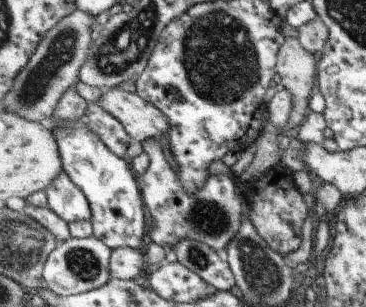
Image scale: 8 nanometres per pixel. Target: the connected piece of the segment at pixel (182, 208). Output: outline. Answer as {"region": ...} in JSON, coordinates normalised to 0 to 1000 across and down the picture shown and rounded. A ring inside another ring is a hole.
{"region":[[[399,453],[388,469],[413,515],[407,550],[380,580],[380,606],[393,658],[421,707],[421,743],[410,759],[415,785],[459,814],[475,811],[497,779],[522,775],[571,795],[612,831],[623,792],[653,759],[664,720],[664,661],[634,573],[577,573],[555,619],[516,632],[481,557],[467,547],[467,531],[451,518],[434,456]]]}

